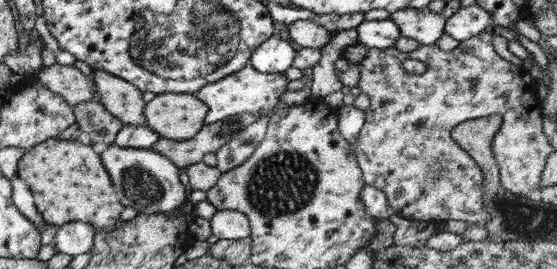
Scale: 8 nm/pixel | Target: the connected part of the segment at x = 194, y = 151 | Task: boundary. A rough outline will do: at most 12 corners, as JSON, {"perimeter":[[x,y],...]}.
{"perimeter":[[239,119],[203,124],[189,139],[159,138],[150,149],[177,168],[231,140]]}

